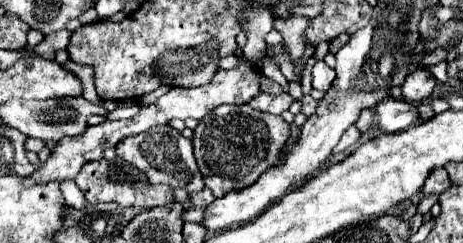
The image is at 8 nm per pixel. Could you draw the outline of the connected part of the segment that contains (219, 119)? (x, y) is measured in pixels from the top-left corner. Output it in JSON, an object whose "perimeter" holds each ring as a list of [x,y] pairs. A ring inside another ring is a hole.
{"perimeter":[[[219,106],[211,110],[195,128],[193,150],[205,186],[215,198],[231,190],[243,190],[279,162],[279,156],[289,140],[289,124],[275,114],[263,114],[245,106]]]}

